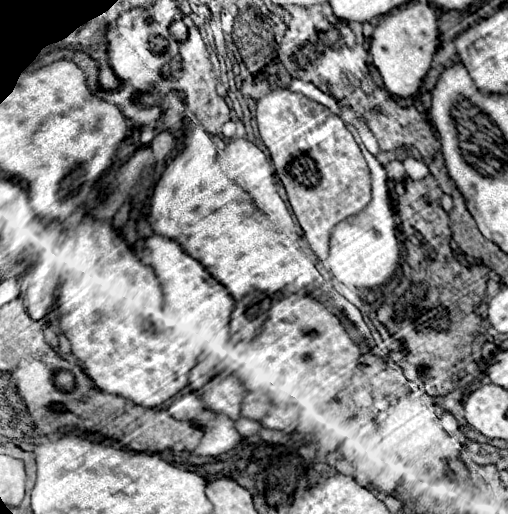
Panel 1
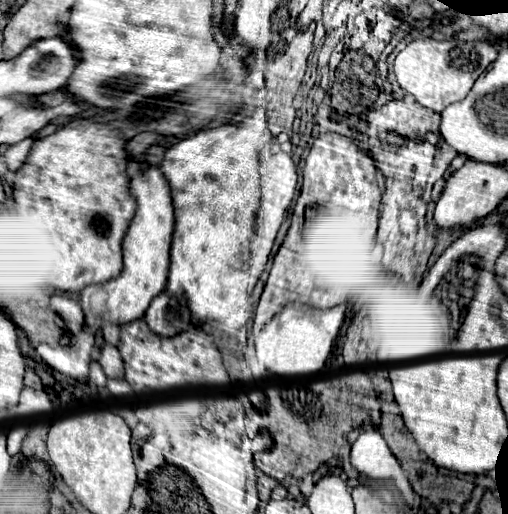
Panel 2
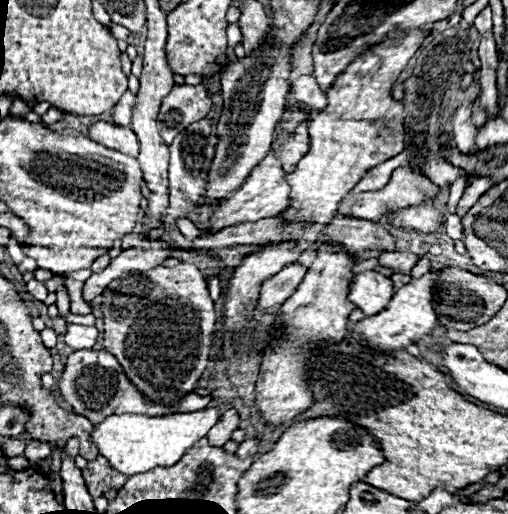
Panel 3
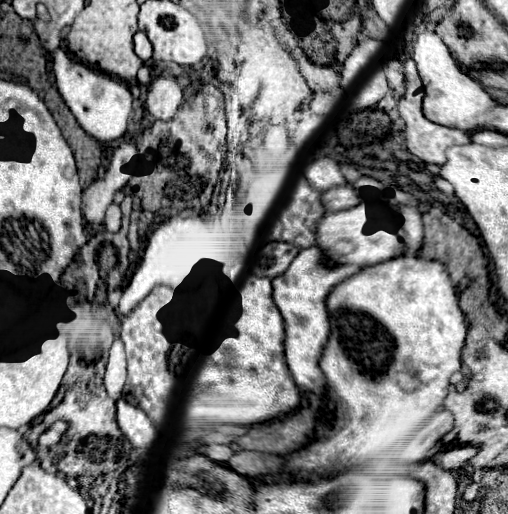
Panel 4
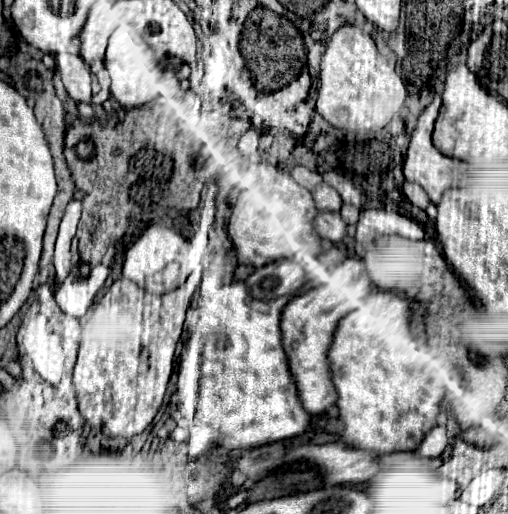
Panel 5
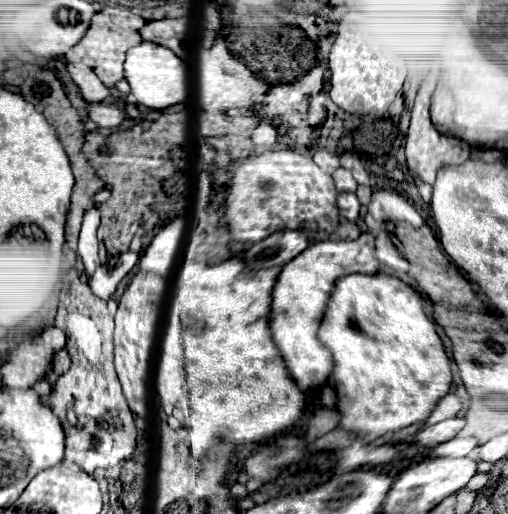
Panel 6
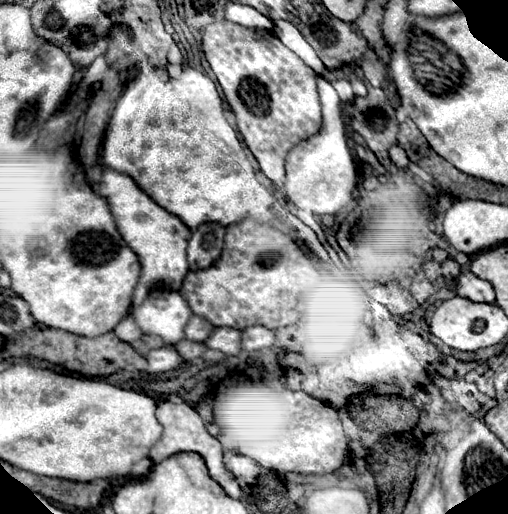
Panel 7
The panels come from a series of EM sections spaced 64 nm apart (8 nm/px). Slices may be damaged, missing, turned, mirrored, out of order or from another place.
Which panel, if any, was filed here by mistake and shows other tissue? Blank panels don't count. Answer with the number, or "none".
3

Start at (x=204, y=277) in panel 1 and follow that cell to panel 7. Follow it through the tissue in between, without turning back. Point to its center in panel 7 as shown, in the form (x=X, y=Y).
(x=157, y=239)

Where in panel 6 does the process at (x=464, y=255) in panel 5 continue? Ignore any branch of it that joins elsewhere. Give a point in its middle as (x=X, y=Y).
(x=485, y=223)

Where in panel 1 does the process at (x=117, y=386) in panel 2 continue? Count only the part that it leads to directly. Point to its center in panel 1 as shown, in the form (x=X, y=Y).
(x=284, y=419)

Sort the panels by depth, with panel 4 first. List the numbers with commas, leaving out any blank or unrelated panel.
4, 7, 1, 2, 6, 5

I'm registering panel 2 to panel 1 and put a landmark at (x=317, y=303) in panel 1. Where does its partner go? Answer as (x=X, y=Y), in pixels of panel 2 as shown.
(x=225, y=360)

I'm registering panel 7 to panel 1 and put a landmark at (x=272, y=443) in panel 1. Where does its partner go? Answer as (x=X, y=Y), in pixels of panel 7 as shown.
(x=217, y=362)

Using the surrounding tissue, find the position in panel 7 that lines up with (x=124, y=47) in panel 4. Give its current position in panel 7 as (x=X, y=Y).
(x=496, y=280)

